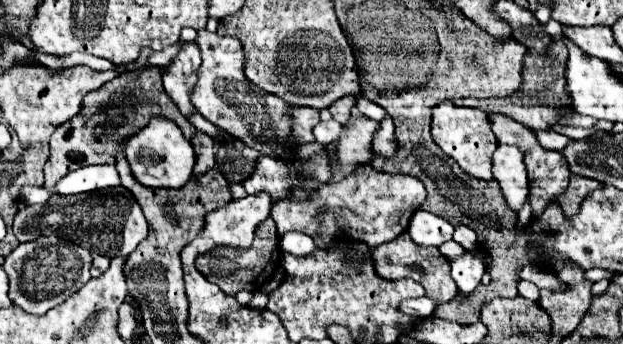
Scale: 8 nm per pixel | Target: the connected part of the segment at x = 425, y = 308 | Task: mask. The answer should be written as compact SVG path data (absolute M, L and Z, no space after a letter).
M420 297L420 299L406 299L402 305L402 311L406 311L408 315L416 315L416 317L430 317L436 311L436 303L430 297Z

